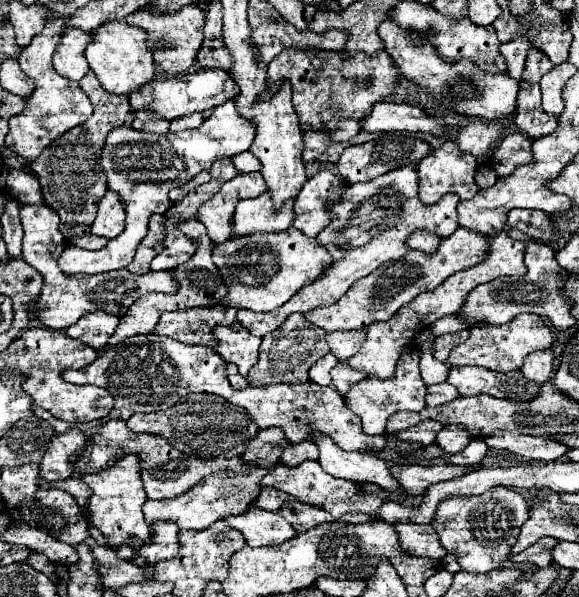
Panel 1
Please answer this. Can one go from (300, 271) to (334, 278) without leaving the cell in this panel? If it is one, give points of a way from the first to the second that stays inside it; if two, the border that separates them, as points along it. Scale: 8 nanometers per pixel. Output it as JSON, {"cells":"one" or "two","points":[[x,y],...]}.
{"cells":"two","points":[[281,306],[286,305],[292,296],[295,296],[304,286],[318,279],[332,265],[332,255],[325,246],[318,244],[315,238]]}

